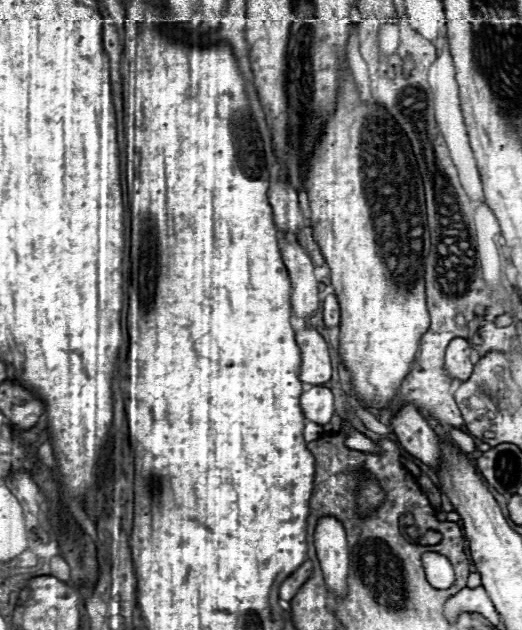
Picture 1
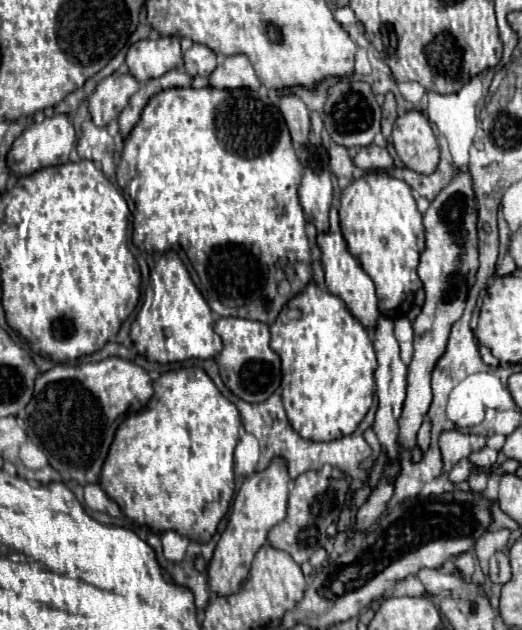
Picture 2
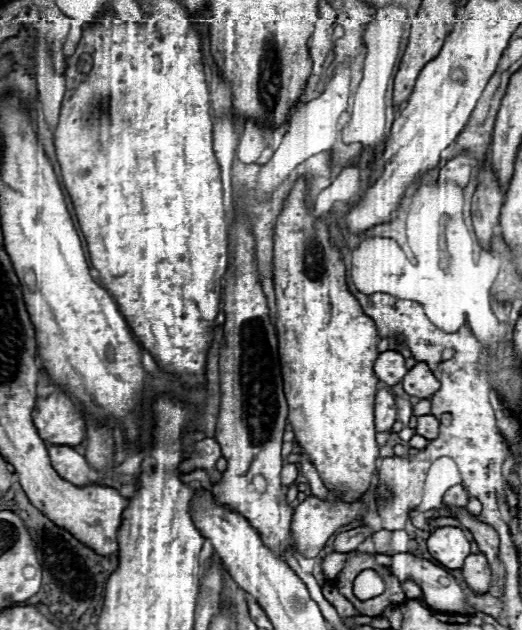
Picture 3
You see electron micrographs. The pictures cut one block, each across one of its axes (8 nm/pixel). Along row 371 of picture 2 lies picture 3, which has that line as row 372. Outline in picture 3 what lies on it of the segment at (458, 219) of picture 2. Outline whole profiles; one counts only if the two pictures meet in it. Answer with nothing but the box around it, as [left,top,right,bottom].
[402,362,440,398]

